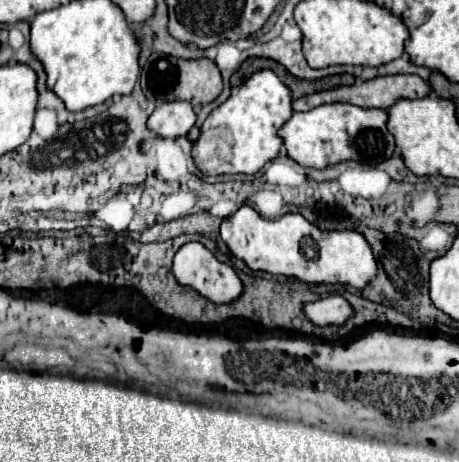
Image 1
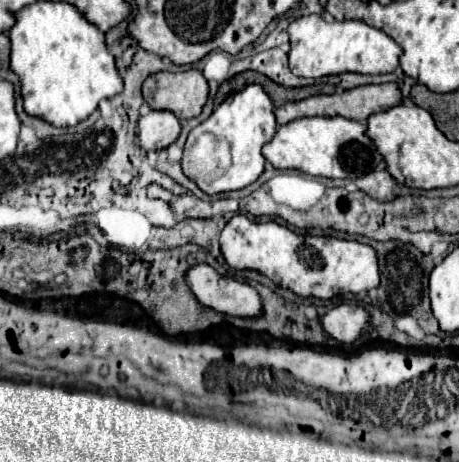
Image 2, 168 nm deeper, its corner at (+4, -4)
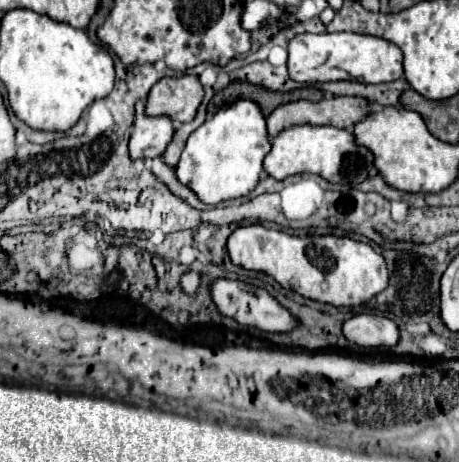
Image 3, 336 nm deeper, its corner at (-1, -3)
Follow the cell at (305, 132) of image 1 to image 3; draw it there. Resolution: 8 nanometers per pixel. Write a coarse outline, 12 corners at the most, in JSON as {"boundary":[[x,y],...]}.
{"boundary":[[294,125],[272,139],[276,181],[314,173],[358,185],[372,155],[346,129]]}

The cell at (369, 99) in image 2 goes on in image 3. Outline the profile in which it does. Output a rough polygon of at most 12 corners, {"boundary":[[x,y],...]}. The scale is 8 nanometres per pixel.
{"boundary":[[334,97],[276,107],[268,137],[292,125],[352,129],[368,115],[368,101]]}

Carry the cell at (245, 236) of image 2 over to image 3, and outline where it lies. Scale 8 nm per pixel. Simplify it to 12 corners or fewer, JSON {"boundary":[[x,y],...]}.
{"boundary":[[238,227],[234,265],[334,307],[388,287],[382,255],[350,237]]}

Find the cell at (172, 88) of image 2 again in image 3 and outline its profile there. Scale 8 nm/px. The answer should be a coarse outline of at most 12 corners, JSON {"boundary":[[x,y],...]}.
{"boundary":[[194,75],[164,77],[144,113],[192,121],[204,89]]}

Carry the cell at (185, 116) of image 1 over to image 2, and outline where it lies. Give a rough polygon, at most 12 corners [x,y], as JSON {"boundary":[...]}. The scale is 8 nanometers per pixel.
{"boundary":[[169,110],[139,118],[145,150],[161,150],[179,138],[179,118]]}

